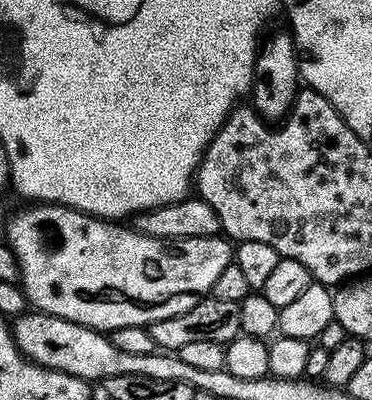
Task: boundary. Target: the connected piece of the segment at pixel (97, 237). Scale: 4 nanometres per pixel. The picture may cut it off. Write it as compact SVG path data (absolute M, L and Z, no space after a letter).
M67 207L65 211L54 211L54 235L50 235L50 251L30 251L30 255L22 255L22 259L26 259L26 263L16 265L17 270L22 274L20 286L26 293L29 306L37 309L41 314L55 315L103 333L112 333L116 329L124 329L125 327L149 328L150 324L164 321L168 317L177 317L180 313L195 307L200 300L207 298L213 292L210 290L217 285L218 278L225 273L226 266L229 263L231 266L232 243L229 238L209 235L208 237L192 237L191 239L157 239L156 237L141 235L140 232L129 226L126 228L117 227L118 225L117 222L107 221L102 217L85 215L82 211L77 211L71 207Z

